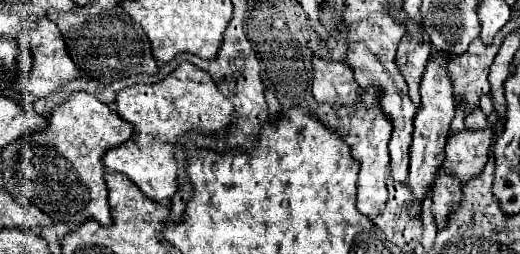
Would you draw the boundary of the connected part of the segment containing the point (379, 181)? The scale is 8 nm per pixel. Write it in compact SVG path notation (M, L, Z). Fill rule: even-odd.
M367 87L359 89L361 101L355 107L337 107L335 115L339 117L339 135L343 141L351 147L353 157L361 163L359 181L357 181L357 209L367 219L373 219L379 215L387 203L387 175L389 175L389 151L387 143L391 139L391 121L387 119L387 113L379 105L381 89Z

